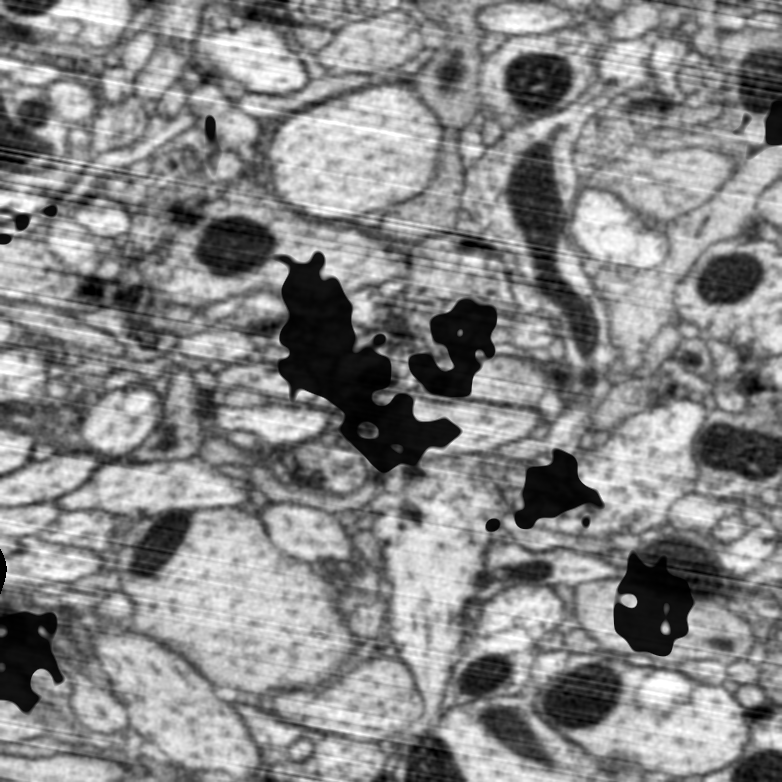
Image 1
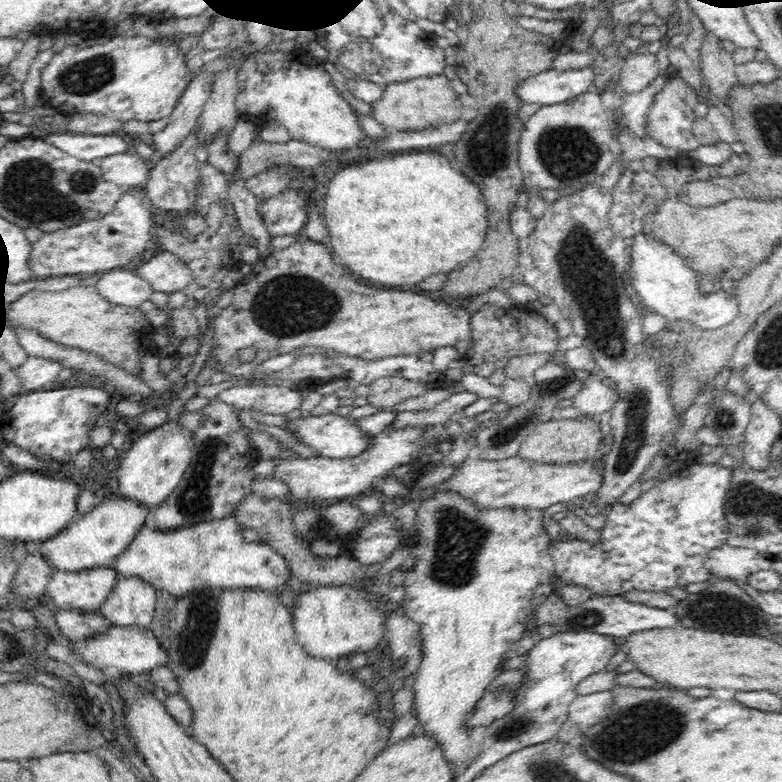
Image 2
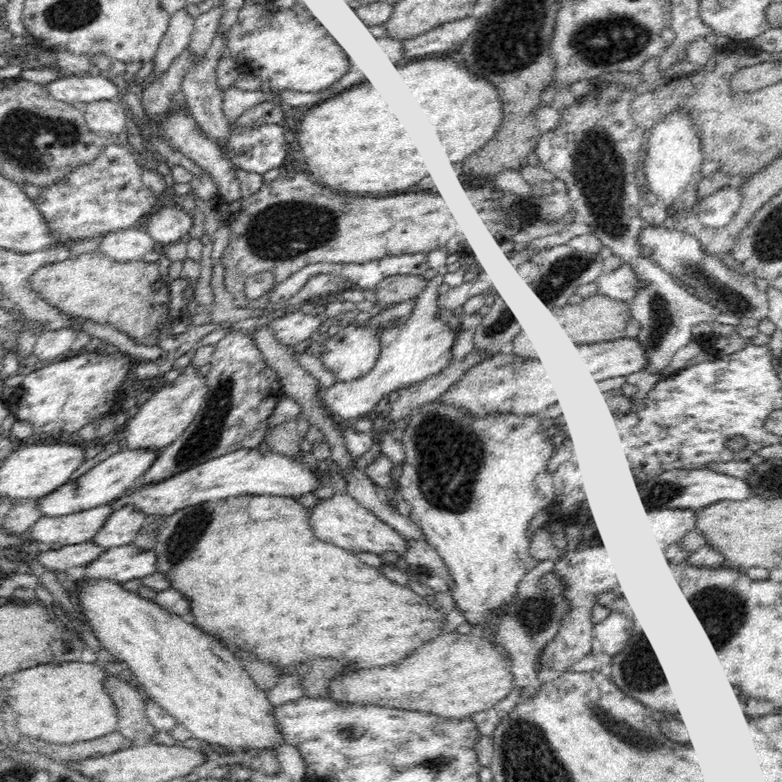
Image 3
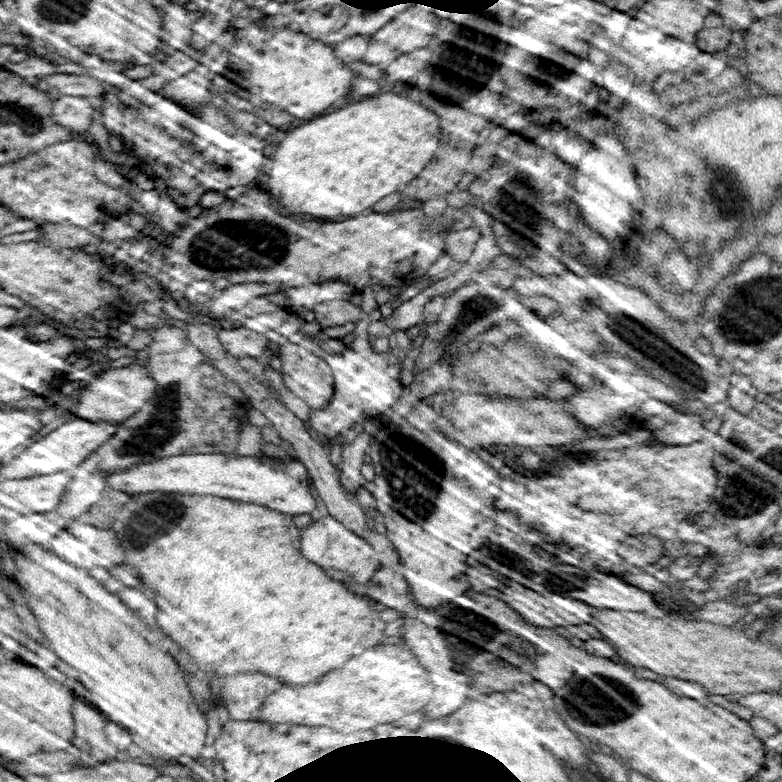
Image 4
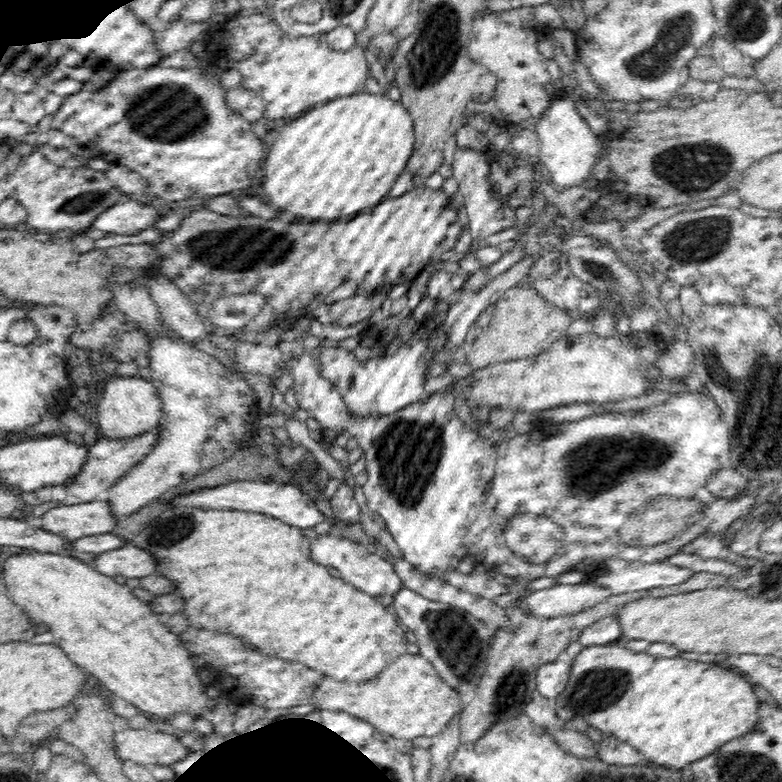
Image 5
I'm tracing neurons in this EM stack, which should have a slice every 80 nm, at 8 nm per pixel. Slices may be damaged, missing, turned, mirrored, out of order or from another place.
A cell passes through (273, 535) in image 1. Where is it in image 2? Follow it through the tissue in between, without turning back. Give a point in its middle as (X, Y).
(336, 623)

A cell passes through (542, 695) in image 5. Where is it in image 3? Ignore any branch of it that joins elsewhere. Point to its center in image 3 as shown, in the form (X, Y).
(614, 633)

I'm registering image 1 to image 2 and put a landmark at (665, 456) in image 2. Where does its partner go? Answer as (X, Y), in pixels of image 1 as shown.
(629, 391)

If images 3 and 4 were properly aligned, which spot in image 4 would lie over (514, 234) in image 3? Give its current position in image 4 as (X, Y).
(424, 269)

